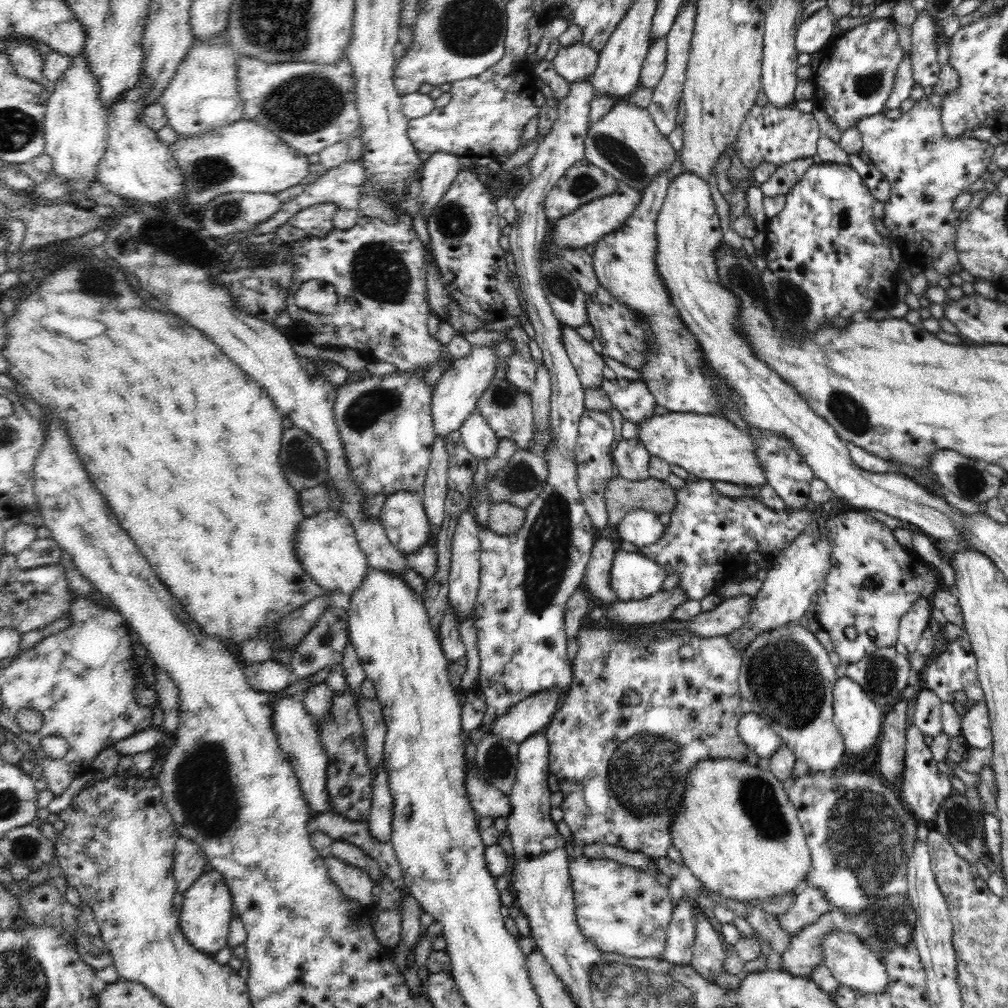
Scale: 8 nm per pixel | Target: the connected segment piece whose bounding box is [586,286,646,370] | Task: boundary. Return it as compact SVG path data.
M598 286L598 290L594 294L587 296L586 310L588 322L595 329L595 338L601 342L603 356L614 358L614 360L638 370L644 364L646 346L643 324L637 320L637 315L633 314L629 308L625 308L623 304L618 304L613 300L601 286Z

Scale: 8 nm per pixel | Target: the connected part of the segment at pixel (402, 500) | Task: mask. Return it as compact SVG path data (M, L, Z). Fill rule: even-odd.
M398 490L384 500L379 522L388 540L401 553L427 543L429 526L421 494Z

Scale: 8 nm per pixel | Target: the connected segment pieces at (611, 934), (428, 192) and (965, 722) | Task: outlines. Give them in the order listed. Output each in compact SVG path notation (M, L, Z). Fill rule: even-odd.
M582 854L569 859L569 877L578 927L587 941L605 954L617 953L636 962L660 959L664 955L673 904L670 889L658 881L658 873Z
M437 150L430 153L423 165L422 194L420 203L424 205L424 219L431 208L440 200L441 194L448 188L454 175L462 168L459 156L450 151Z
M986 702L970 705L966 716L961 720L961 725L961 736L966 739L967 748L984 750L992 746L993 733Z

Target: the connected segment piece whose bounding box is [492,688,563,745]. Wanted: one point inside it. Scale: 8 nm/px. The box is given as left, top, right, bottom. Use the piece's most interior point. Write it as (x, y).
(532, 715)

